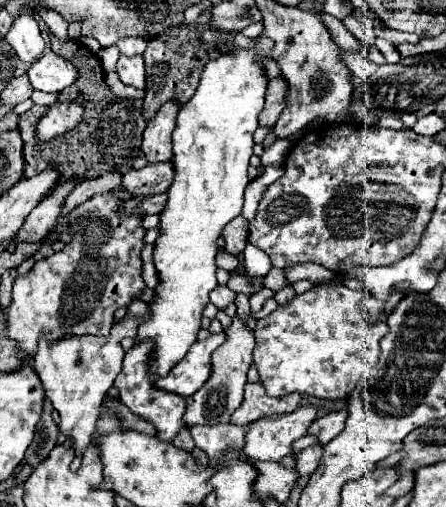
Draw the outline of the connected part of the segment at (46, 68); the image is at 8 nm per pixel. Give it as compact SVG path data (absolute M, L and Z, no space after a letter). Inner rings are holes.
M45 53L31 65L27 75L35 89L45 93L61 93L77 79L79 71L67 59L55 53Z

